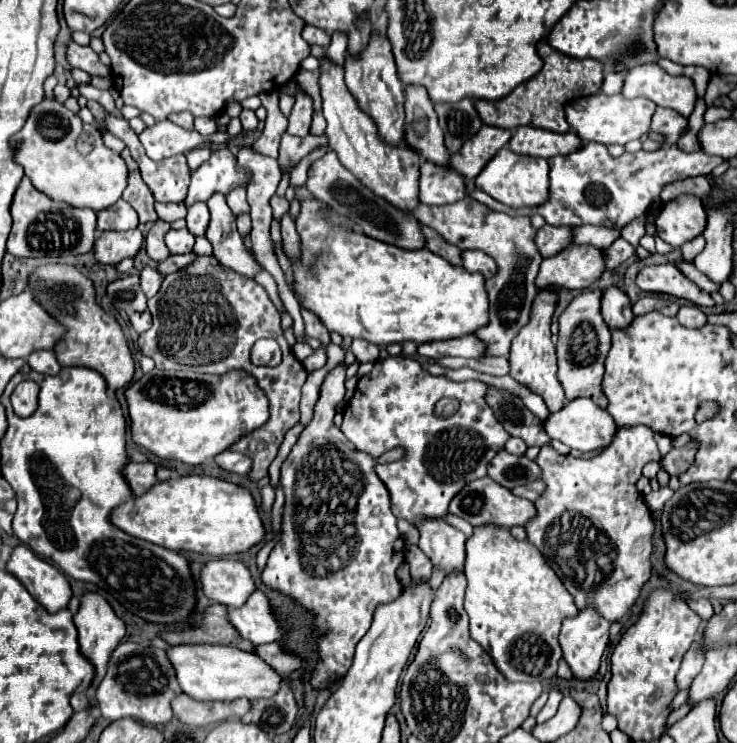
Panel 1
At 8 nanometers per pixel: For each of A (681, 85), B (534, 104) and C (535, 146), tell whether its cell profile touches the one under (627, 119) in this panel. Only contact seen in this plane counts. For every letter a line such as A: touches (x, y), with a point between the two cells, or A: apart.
A: touches (639, 97)
B: touches (573, 101)
C: touches (577, 135)

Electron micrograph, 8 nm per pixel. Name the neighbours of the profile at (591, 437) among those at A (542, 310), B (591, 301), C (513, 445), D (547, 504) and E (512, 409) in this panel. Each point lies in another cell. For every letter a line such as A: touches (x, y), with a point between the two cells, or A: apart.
A: touches (559, 409)
B: touches (587, 398)
C: apart
D: touches (611, 441)
E: touches (545, 431)

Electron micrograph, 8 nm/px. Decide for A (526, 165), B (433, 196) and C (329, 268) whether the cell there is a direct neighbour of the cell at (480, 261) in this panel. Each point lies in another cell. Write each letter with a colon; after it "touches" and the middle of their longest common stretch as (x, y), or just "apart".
A: apart
B: apart
C: touches (474, 272)

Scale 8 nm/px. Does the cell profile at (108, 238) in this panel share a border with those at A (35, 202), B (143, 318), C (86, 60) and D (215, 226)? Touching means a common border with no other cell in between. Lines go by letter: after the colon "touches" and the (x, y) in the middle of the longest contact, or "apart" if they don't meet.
A: touches (95, 241)
B: apart
C: apart
D: apart

